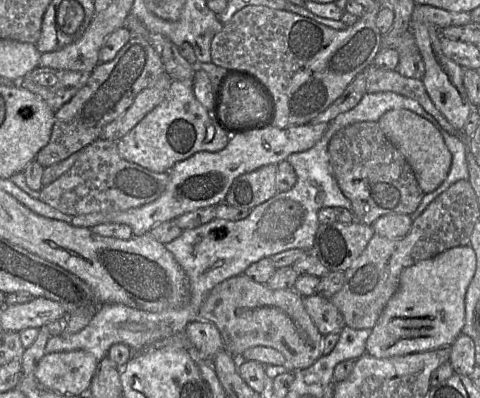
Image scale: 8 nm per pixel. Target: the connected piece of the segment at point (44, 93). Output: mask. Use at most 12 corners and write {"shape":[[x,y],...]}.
{"shape":[[37,67],[19,85],[56,112],[91,73]]}

